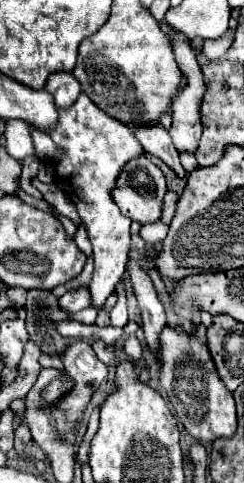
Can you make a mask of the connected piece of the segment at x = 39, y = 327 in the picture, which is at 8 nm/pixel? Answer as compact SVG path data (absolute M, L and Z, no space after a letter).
M29 289L27 293L27 331L29 337L45 351L45 353L65 353L65 337L61 337L55 329L55 321L69 319L67 311L59 307L57 297L51 291Z

